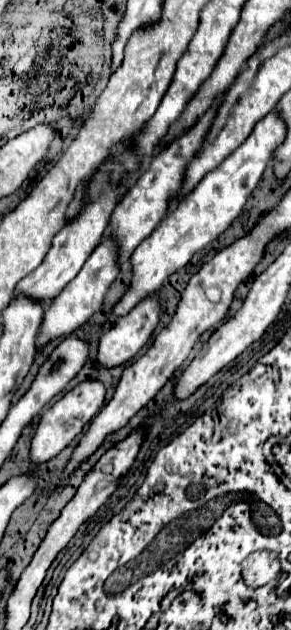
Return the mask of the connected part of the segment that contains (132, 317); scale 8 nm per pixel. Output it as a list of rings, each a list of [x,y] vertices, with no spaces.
[[[147,297],[101,335],[95,367],[111,369],[133,359],[159,323],[159,297]]]

